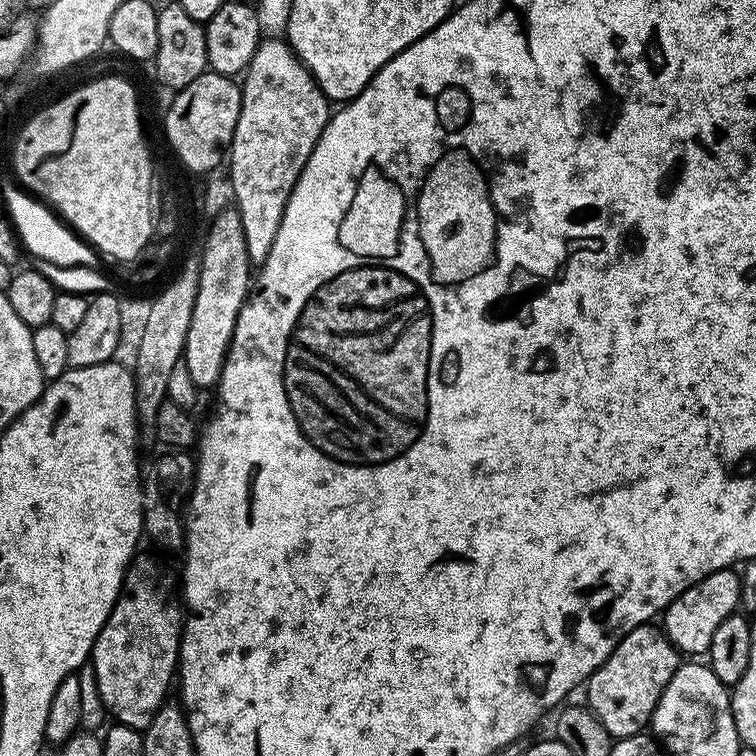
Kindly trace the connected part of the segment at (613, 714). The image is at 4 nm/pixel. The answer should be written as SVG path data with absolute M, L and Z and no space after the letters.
M647 623L630 630L586 681L587 707L614 738L638 736L649 727L660 695L682 663L681 653L673 648L659 627L652 627L656 626Z

